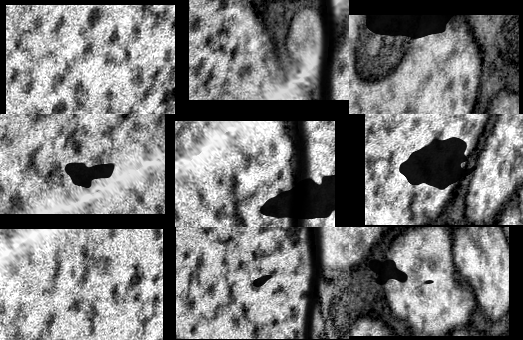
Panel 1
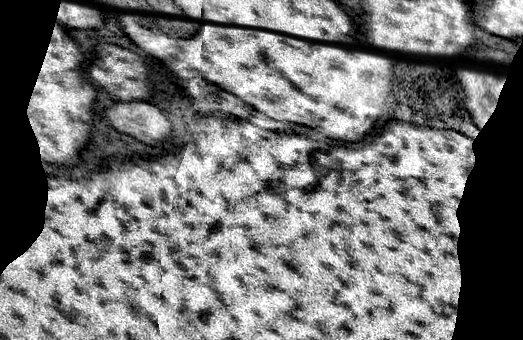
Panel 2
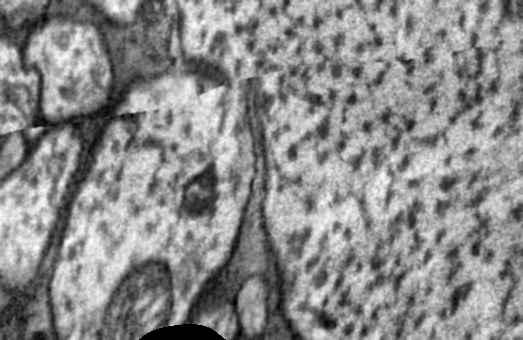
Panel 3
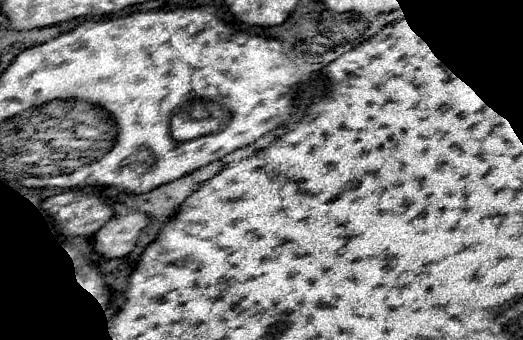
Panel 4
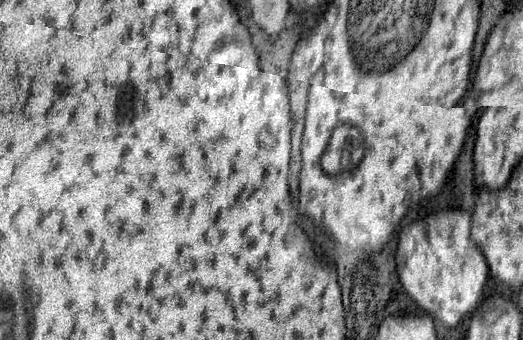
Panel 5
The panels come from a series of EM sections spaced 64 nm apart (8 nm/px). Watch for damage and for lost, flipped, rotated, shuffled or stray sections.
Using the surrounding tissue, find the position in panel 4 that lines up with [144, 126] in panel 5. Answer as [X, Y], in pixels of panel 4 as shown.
[287, 301]

